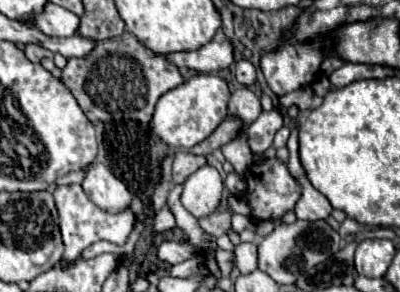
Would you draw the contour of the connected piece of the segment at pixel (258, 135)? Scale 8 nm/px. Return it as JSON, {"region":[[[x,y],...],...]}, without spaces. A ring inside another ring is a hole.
{"region":[[[273,108],[269,112],[261,112],[261,116],[249,126],[247,130],[247,136],[249,136],[249,146],[253,152],[261,154],[265,152],[271,142],[273,142],[273,134],[283,126],[283,114]]]}

